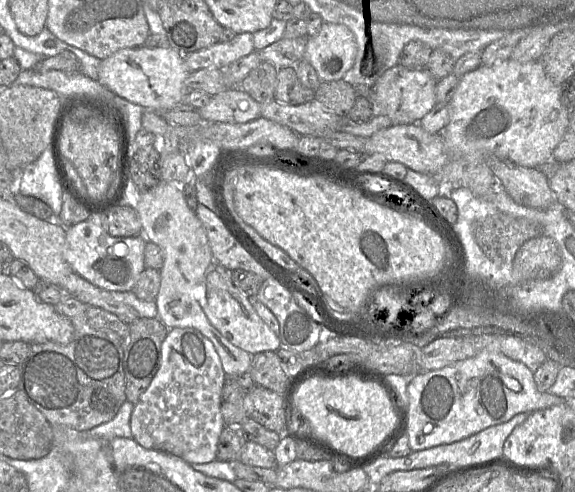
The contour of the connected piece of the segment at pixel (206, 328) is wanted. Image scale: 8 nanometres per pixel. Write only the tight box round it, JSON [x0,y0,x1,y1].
[136,181,252,378]

